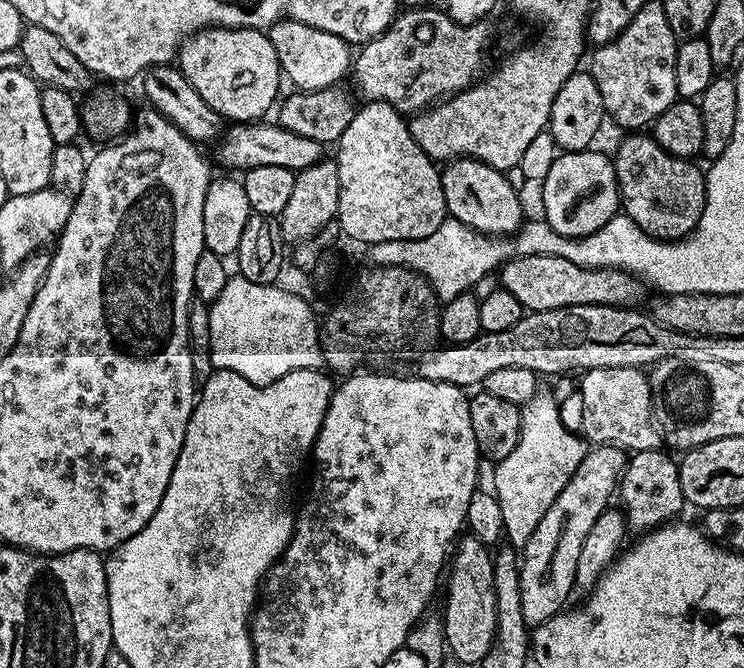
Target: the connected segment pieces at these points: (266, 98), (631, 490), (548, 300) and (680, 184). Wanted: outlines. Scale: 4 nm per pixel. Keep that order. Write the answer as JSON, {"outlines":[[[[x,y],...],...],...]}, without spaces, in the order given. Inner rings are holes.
{"outlines":[[[[204,28],[194,33],[178,49],[178,67],[194,90],[198,90],[198,94],[210,102],[213,110],[228,122],[256,122],[267,117],[264,115],[271,108],[273,111],[281,95],[282,73],[278,54],[274,54],[274,46],[268,35],[255,28]]],[[[655,448],[645,452],[633,452],[627,457],[624,474],[618,485],[618,500],[621,500],[619,503],[633,533],[636,531],[636,534],[647,534],[665,522],[675,521],[679,517],[676,515],[686,508],[679,463],[675,459],[671,460],[667,454],[669,455],[667,451]]],[[[516,256],[509,259],[498,272],[499,287],[505,288],[528,312],[545,312],[566,306],[579,304],[614,304],[617,306],[636,306],[644,296],[645,285],[640,277],[620,268],[583,268],[574,266],[574,262],[566,262],[566,258],[550,258],[549,256]]],[[[650,134],[625,135],[614,161],[623,215],[646,230],[653,240],[682,240],[696,231],[706,198],[706,176],[696,162],[662,150]]]]}

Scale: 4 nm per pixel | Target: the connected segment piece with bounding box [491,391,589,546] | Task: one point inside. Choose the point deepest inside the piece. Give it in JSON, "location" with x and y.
{"location":[526,482]}

